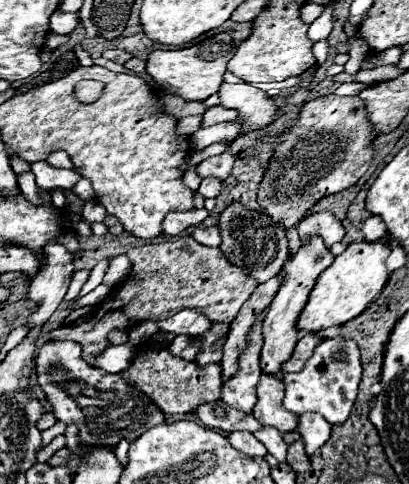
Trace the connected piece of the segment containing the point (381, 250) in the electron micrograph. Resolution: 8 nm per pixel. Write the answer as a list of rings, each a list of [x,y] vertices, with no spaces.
[[[382,242],[350,244],[340,256],[334,258],[334,264],[330,264],[318,276],[308,302],[306,302],[304,310],[300,312],[296,328],[304,330],[304,332],[318,332],[318,330],[324,330],[330,326],[346,324],[348,320],[362,314],[366,304],[382,292],[382,288],[388,280],[388,270],[386,270],[388,256],[390,256],[390,248]]]

